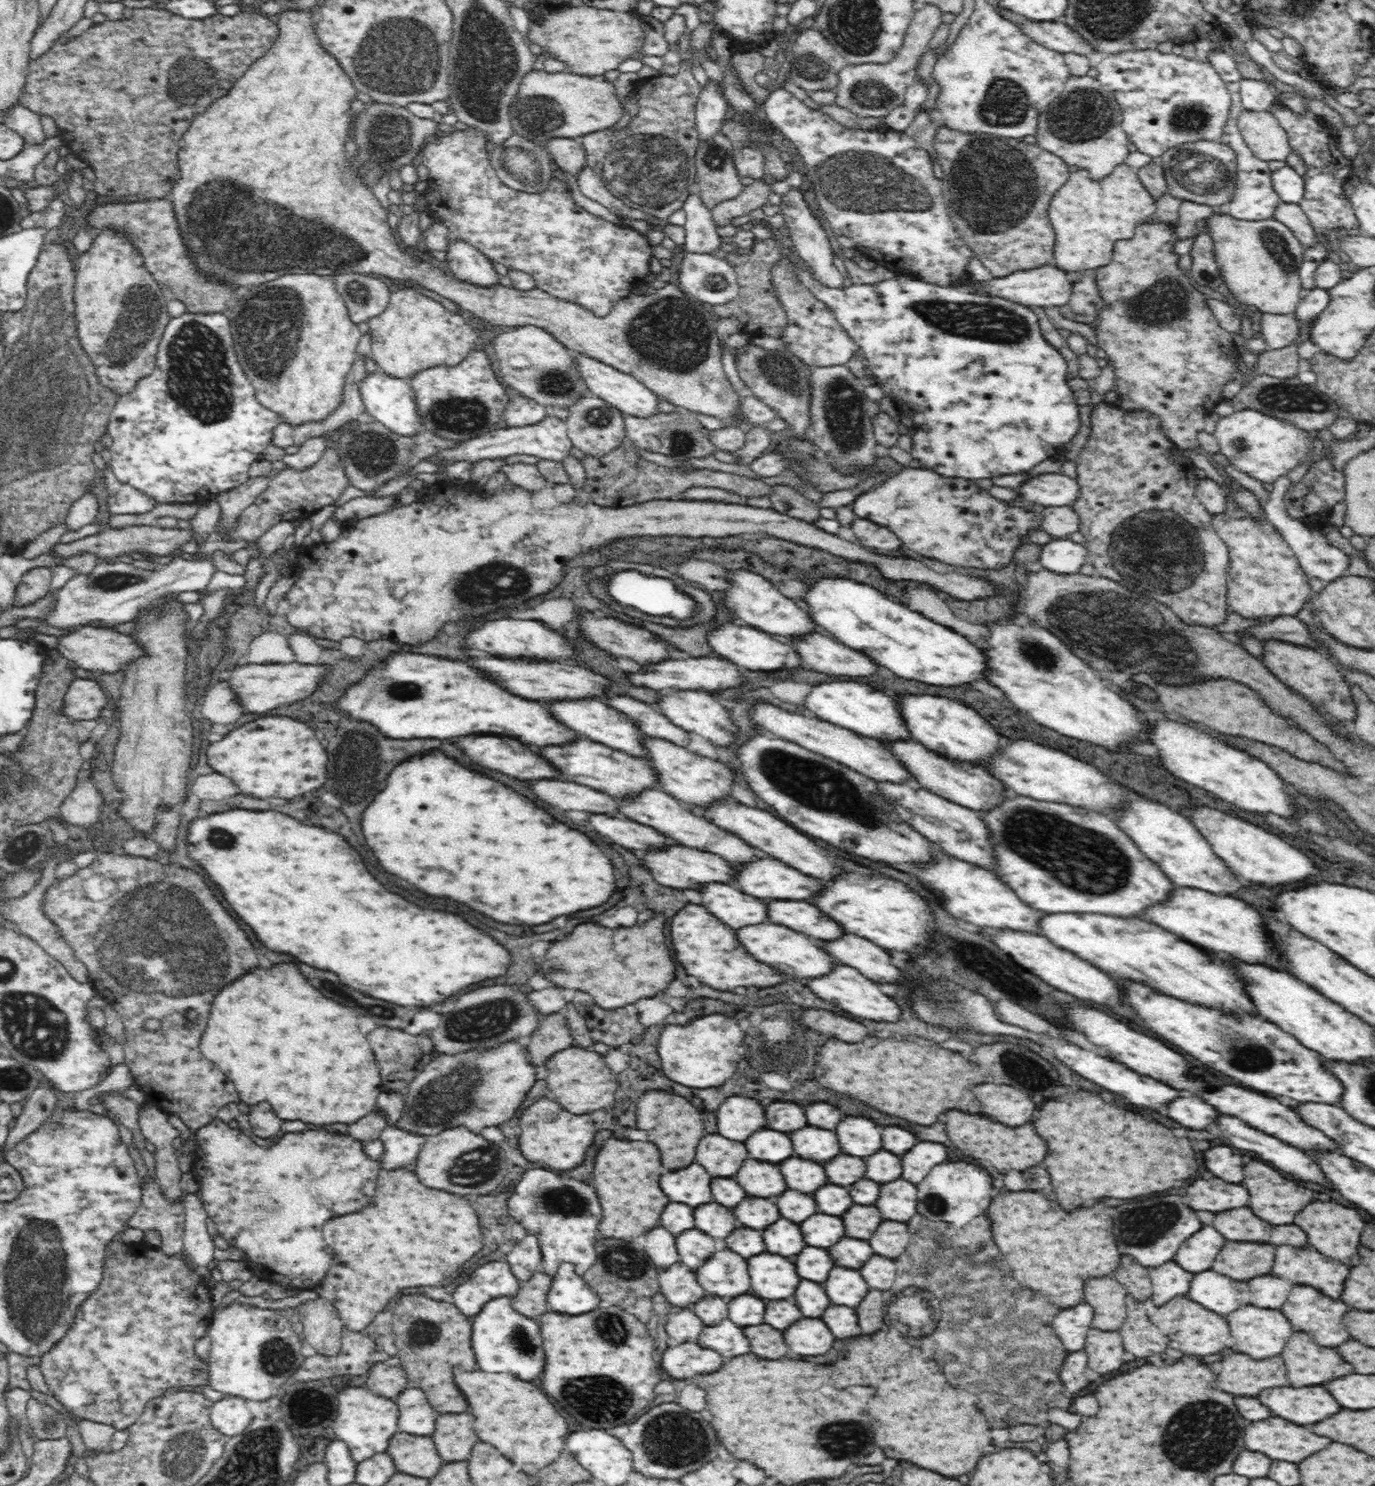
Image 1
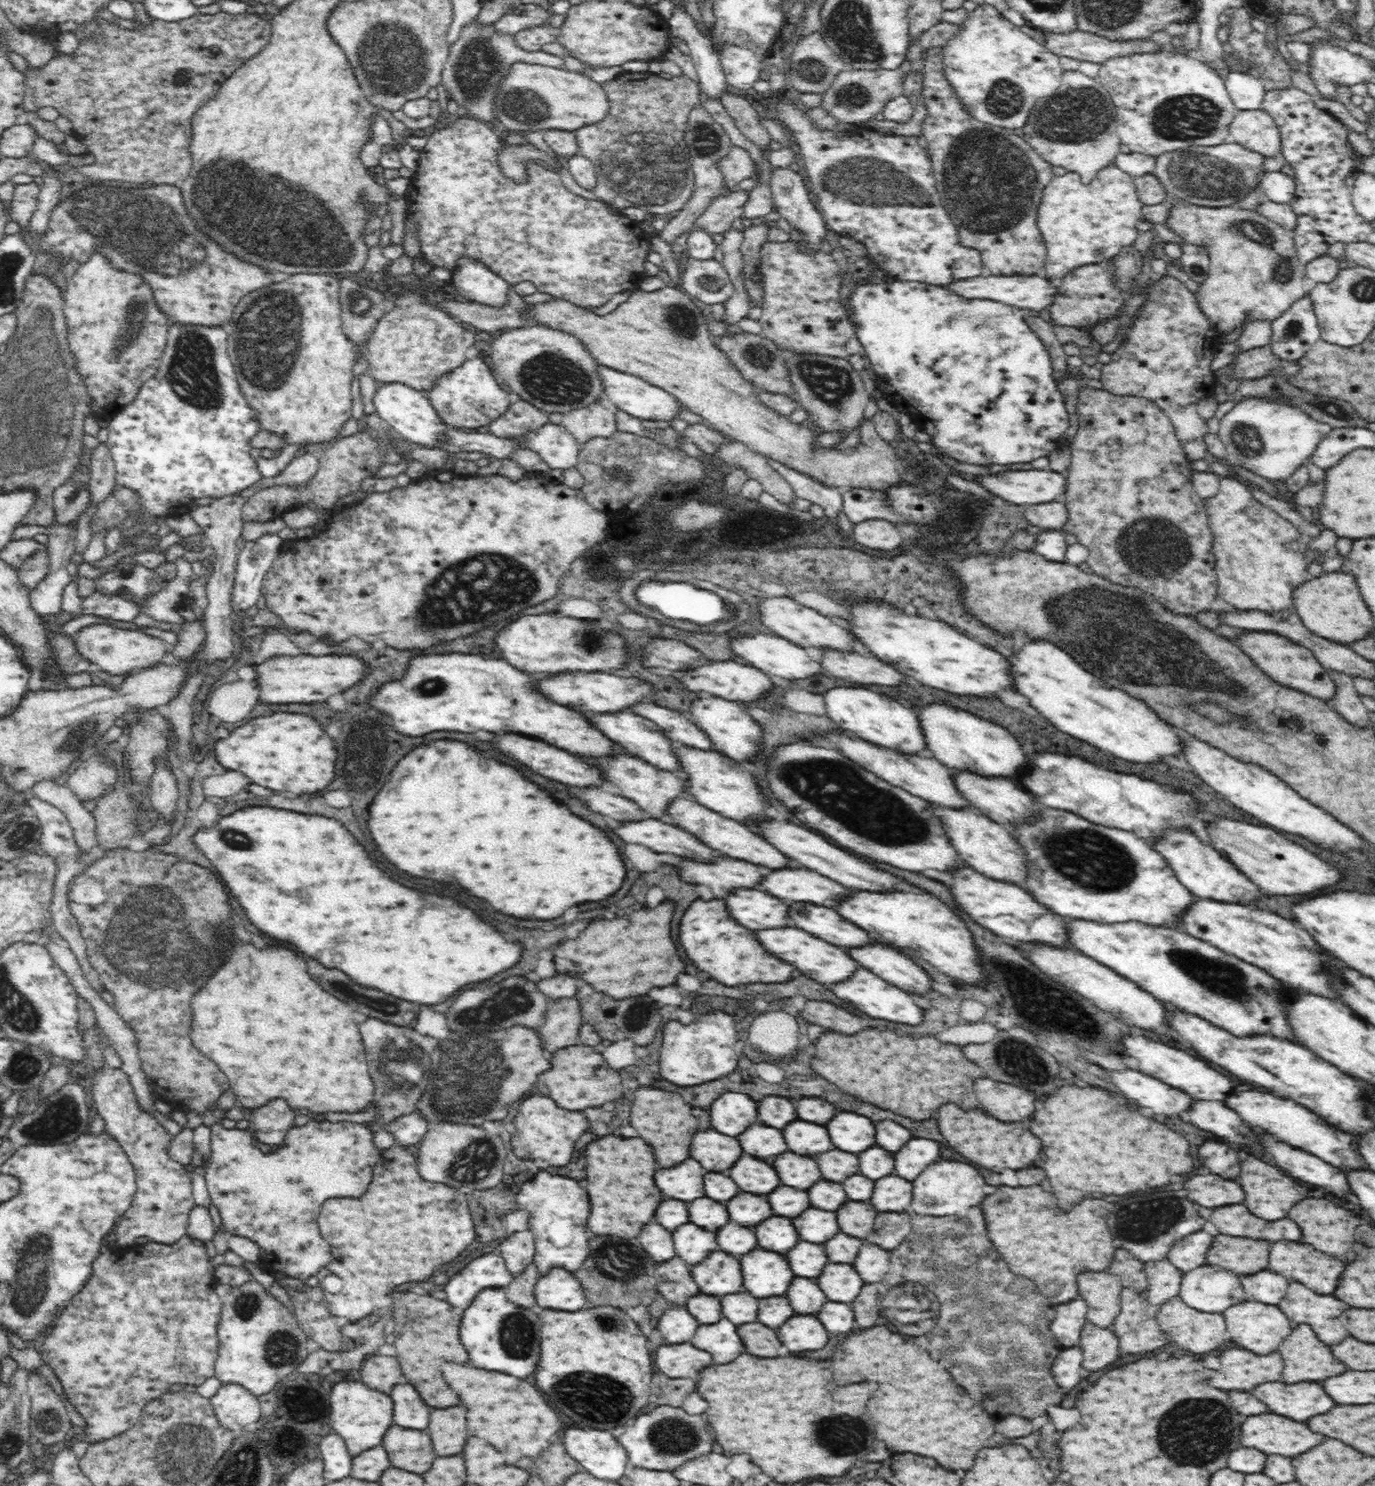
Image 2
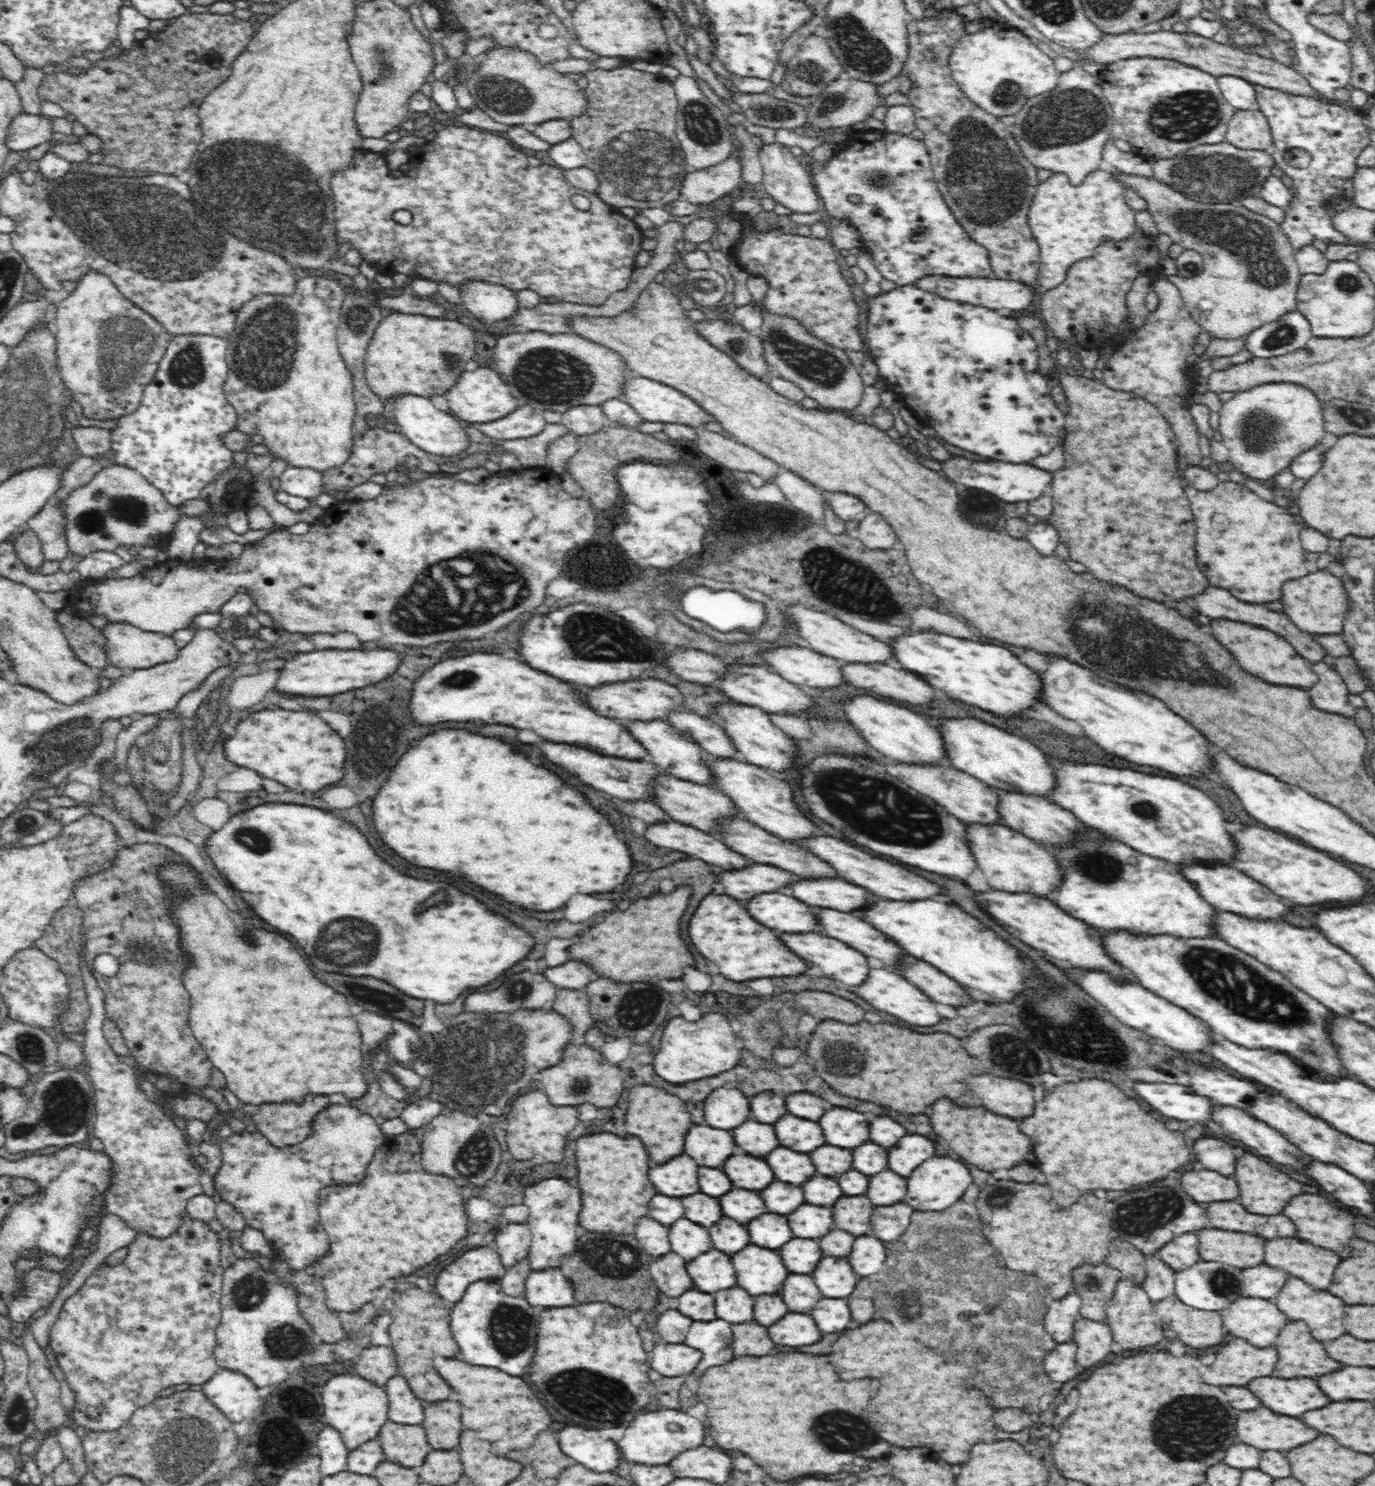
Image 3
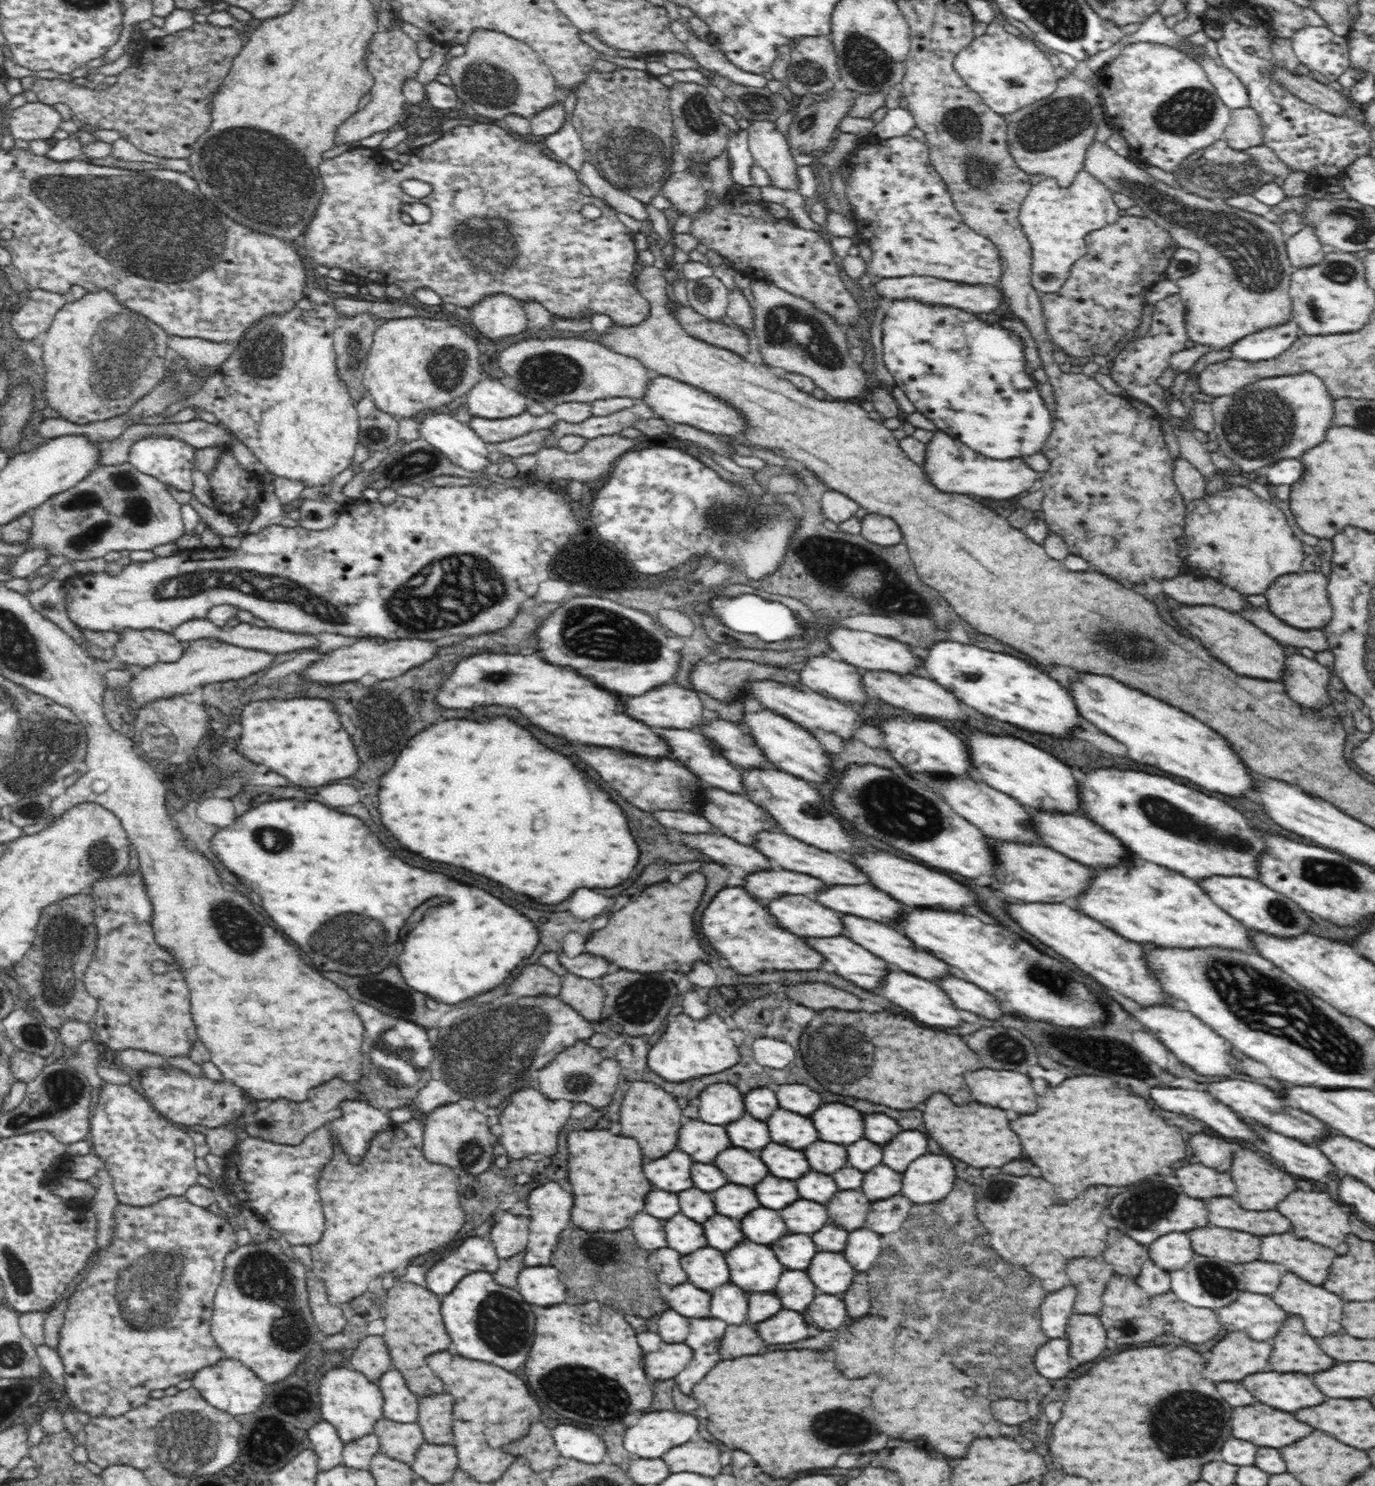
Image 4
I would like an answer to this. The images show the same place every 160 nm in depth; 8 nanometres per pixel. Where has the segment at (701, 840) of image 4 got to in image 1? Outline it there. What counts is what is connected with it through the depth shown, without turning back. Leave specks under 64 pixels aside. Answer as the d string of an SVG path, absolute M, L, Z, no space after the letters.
M592 816L590 826L602 836L612 838L612 842L634 848L634 850L654 850L654 848L668 848L666 840L654 832L654 828L646 828L646 824L634 824L634 820L618 820L610 816Z

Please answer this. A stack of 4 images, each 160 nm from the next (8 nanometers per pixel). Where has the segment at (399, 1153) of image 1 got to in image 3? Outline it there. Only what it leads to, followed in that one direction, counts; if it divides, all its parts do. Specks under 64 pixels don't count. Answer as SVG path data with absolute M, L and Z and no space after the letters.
M431 1095L420 1098L410 1097L400 1117L409 1124L410 1130L420 1133L422 1128L444 1109L445 1104Z

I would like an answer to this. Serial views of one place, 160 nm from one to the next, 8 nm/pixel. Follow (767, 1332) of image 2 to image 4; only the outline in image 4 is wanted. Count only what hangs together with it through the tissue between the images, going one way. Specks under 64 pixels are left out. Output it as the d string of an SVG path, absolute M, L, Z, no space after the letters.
M746 1324L728 1326L726 1334L722 1336L722 1344L720 1344L722 1360L732 1360L738 1356L748 1356L748 1354L764 1354L764 1352L768 1352L768 1346Z

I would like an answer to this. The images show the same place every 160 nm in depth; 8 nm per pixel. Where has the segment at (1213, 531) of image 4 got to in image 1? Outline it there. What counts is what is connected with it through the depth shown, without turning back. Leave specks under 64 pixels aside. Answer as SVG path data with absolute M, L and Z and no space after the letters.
M1192 449L1182 451L1195 468L1202 468L1207 478L1216 481L1224 492L1226 504L1224 512L1212 514L1211 519L1212 527L1226 543L1230 555L1226 580L1226 599L1230 608L1244 618L1259 619L1261 616L1273 618L1298 614L1300 609L1305 607L1313 590L1308 583L1310 578L1303 571L1289 544L1267 517L1257 518L1234 501L1230 485L1224 481L1218 470L1211 466L1206 457Z

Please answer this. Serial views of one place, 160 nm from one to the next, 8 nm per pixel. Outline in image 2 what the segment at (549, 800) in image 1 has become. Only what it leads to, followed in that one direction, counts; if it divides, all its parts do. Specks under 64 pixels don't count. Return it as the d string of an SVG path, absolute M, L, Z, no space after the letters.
M572 788L572 794L588 802L588 806L592 806L594 812L600 812L620 822L638 822L650 816L648 812L638 808L638 804L630 804L630 799L626 799L625 796L614 796L600 788Z

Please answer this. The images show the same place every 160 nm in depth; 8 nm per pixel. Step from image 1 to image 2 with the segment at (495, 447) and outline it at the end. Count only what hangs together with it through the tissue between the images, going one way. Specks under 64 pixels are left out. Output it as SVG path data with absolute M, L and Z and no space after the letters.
M545 424L536 432L527 434L523 444L537 452L550 470L563 471L575 467L578 462L580 443L562 424Z

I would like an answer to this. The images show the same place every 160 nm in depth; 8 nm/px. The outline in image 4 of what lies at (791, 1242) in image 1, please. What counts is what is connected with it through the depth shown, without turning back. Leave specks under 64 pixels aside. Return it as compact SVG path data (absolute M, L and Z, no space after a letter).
M756 1208L742 1220L742 1232L758 1244L772 1244L784 1234L788 1234L788 1228L780 1214L770 1208Z

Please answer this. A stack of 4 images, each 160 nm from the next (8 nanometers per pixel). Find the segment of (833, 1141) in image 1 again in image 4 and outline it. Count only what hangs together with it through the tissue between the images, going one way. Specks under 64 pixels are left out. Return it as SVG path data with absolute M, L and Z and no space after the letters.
M778 1108L766 1120L770 1128L770 1136L774 1142L790 1146L790 1148L804 1148L806 1144L816 1140L816 1130L806 1116L794 1116L794 1112L786 1112Z

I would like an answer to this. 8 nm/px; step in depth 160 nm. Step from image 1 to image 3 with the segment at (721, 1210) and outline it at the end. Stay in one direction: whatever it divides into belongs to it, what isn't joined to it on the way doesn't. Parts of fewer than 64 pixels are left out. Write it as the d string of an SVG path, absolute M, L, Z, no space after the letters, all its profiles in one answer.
M694 1192L686 1198L682 1198L682 1204L684 1204L685 1217L704 1228L714 1226L722 1218L718 1200L706 1196L702 1192Z

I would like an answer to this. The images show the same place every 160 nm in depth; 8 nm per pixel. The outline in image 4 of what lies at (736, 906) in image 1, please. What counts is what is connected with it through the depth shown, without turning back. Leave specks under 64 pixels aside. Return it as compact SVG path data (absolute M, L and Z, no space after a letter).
M784 896L766 904L770 914L780 922L782 928L798 936L840 936L838 934L838 912L822 908L822 904L806 896Z

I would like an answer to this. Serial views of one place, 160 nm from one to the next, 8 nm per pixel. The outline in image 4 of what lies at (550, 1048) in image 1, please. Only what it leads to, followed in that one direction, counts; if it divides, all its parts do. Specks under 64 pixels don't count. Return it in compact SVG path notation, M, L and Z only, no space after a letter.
M570 972L563 975L559 998L586 1020L599 1020L602 1017L606 995L606 991L597 980L582 978Z

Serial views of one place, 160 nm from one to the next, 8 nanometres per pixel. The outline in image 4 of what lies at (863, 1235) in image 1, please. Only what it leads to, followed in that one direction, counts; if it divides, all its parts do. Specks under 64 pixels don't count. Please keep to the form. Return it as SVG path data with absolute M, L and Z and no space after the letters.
M838 1190L826 1204L830 1220L844 1230L864 1228L871 1200L858 1190Z

